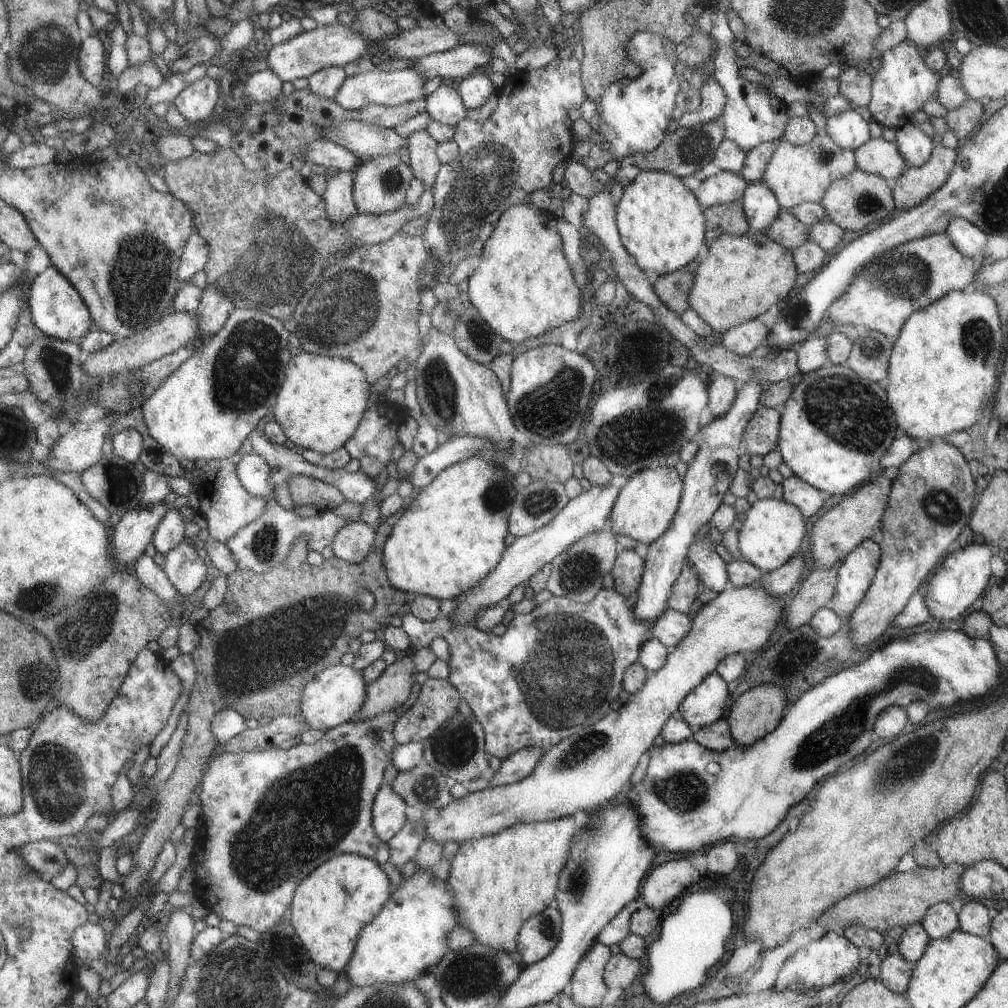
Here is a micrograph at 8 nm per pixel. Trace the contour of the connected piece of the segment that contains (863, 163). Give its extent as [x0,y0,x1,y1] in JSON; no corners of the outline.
[855,137,907,182]

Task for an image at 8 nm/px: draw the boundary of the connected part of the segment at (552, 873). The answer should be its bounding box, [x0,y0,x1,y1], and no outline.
[448,816,576,952]

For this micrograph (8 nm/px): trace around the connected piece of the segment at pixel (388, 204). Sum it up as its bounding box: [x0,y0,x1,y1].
[356,154,416,214]

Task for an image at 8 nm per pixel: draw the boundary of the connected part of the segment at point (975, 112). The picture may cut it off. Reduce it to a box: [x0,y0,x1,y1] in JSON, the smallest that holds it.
[946,99,983,141]

